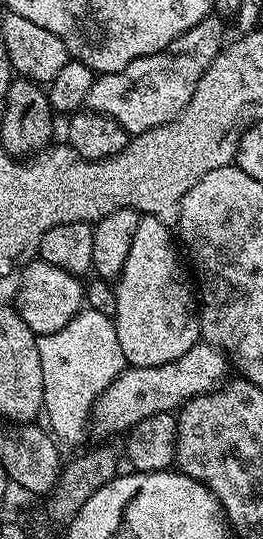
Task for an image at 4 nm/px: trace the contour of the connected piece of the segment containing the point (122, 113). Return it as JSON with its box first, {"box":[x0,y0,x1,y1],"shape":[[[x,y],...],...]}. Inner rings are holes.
{"box":[85,16,225,136],"shape":[[[209,16],[198,22],[193,28],[189,28],[181,36],[177,36],[173,40],[173,44],[169,44],[161,52],[141,56],[137,60],[133,60],[133,64],[121,68],[121,72],[98,75],[93,88],[89,88],[89,96],[85,103],[86,109],[105,116],[113,116],[113,120],[117,120],[117,124],[121,124],[121,128],[125,128],[128,135],[131,136],[149,132],[149,128],[157,128],[161,124],[169,124],[169,120],[176,118],[189,104],[201,76],[205,76],[205,72],[223,49],[225,37],[223,38],[222,21],[224,22],[222,17]]]}

